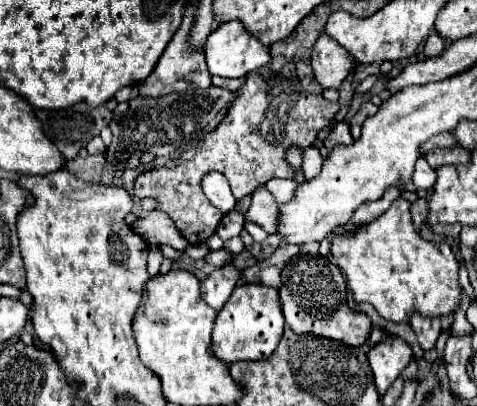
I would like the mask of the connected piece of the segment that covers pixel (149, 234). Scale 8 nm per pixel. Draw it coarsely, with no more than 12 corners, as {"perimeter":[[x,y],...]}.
{"perimeter":[[149,211],[133,225],[149,245],[185,251],[187,239],[163,211]]}

